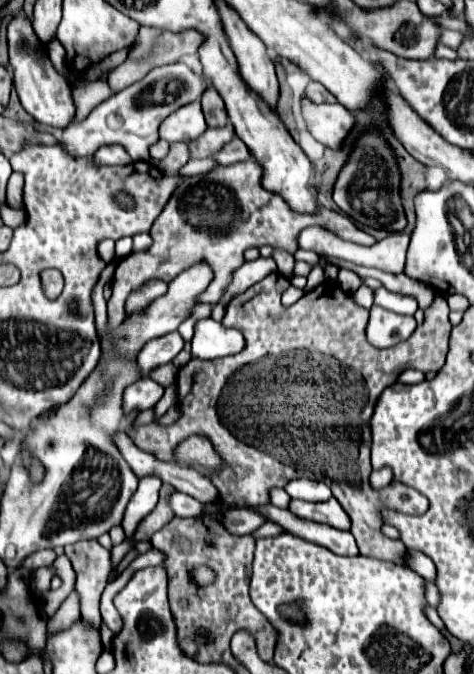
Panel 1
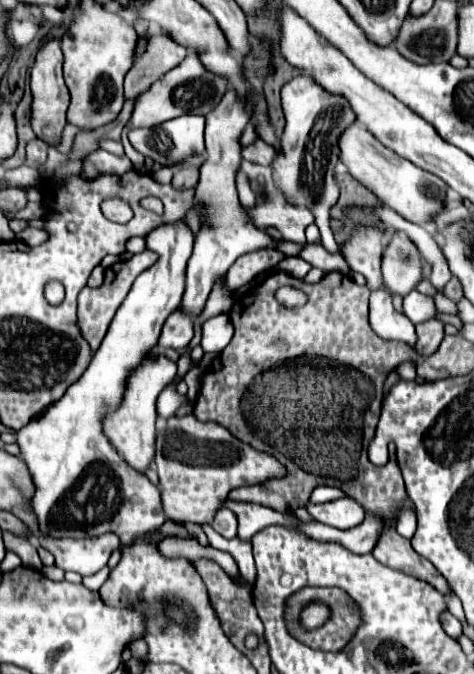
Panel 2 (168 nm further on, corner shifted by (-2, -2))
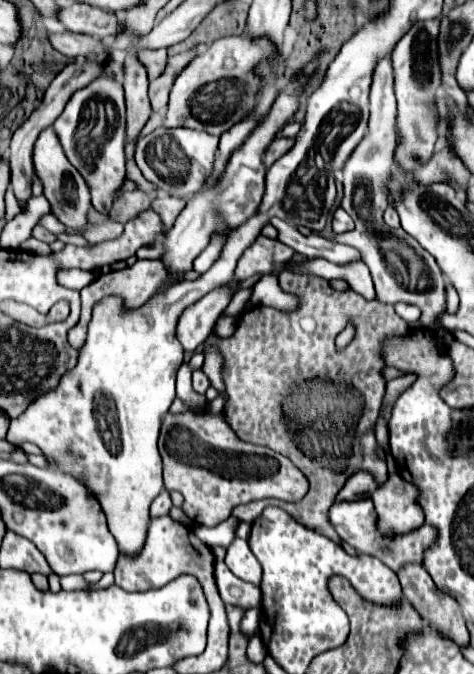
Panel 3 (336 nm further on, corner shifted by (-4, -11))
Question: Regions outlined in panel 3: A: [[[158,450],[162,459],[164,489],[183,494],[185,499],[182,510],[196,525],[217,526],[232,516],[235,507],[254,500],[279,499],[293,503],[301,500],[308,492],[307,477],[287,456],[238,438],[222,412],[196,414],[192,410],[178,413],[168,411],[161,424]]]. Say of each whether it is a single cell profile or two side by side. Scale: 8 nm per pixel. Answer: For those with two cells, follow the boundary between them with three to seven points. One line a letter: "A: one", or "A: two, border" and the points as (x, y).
A: one

